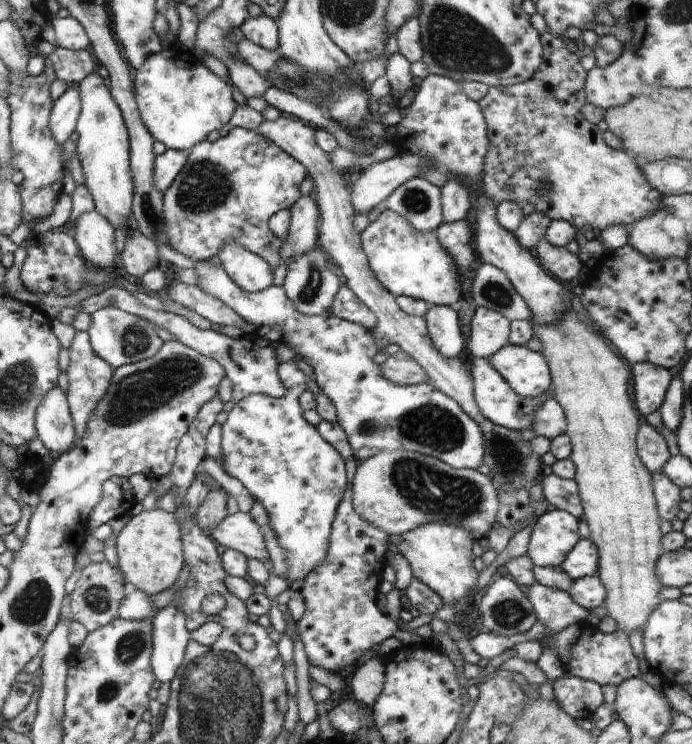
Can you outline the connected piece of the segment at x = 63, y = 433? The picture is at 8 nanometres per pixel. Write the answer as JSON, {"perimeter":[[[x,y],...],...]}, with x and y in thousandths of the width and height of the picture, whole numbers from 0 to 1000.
{"perimeter":[[[85,519],[64,531],[51,556],[55,589],[72,609],[88,612],[110,594],[107,560],[103,558],[97,531]]]}

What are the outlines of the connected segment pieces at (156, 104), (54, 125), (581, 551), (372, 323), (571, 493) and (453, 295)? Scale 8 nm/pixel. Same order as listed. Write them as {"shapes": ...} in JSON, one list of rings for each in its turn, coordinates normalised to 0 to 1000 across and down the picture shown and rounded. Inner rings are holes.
{"shapes":[[[[256,56],[234,66],[230,71],[217,74],[197,94],[192,122],[201,155],[220,185],[234,191],[241,200],[275,202],[282,194],[298,187],[306,175],[318,175],[331,164],[344,141],[335,130],[334,110],[325,110],[306,98],[290,81],[277,73],[276,67],[260,65]]],[[[101,117],[79,137],[72,156],[75,183],[84,194],[92,194],[101,185],[117,149],[113,117]]],[[[840,723],[808,761],[825,778],[863,774],[866,742],[851,723]]],[[[494,382],[486,394],[477,417],[483,425],[522,435],[530,442],[539,444],[545,437],[545,425],[535,419],[533,414],[499,382]]],[[[798,636],[779,648],[796,683],[816,685],[834,698],[842,696],[837,656],[829,644],[814,644]]],[[[558,280],[538,290],[527,309],[522,312],[522,332],[546,379],[571,399],[584,397],[626,410],[647,411],[653,411],[656,406],[665,403],[666,383],[672,380],[675,372],[666,371],[663,367],[655,344],[649,343],[649,339],[636,328],[630,309],[617,313],[607,312],[584,290]]]]}

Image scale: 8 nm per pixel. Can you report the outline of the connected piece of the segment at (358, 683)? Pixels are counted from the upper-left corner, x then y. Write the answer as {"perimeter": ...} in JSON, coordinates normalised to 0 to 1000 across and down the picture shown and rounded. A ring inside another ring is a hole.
{"perimeter":[[[539,883],[526,890],[509,909],[506,933],[523,949],[536,953],[556,918],[556,884]]]}

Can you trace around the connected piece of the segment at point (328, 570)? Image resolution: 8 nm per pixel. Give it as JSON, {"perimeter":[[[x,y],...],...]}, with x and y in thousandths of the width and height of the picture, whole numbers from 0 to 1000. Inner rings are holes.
{"perimeter":[[[462,566],[455,574],[462,586],[491,609],[503,648],[478,707],[473,747],[462,763],[438,777],[434,797],[442,812],[442,824],[428,837],[447,892],[486,905],[514,892],[526,876],[566,856],[575,843],[546,816],[562,718],[526,699],[510,681],[509,652],[519,621],[497,577],[487,567],[474,566]]]}

